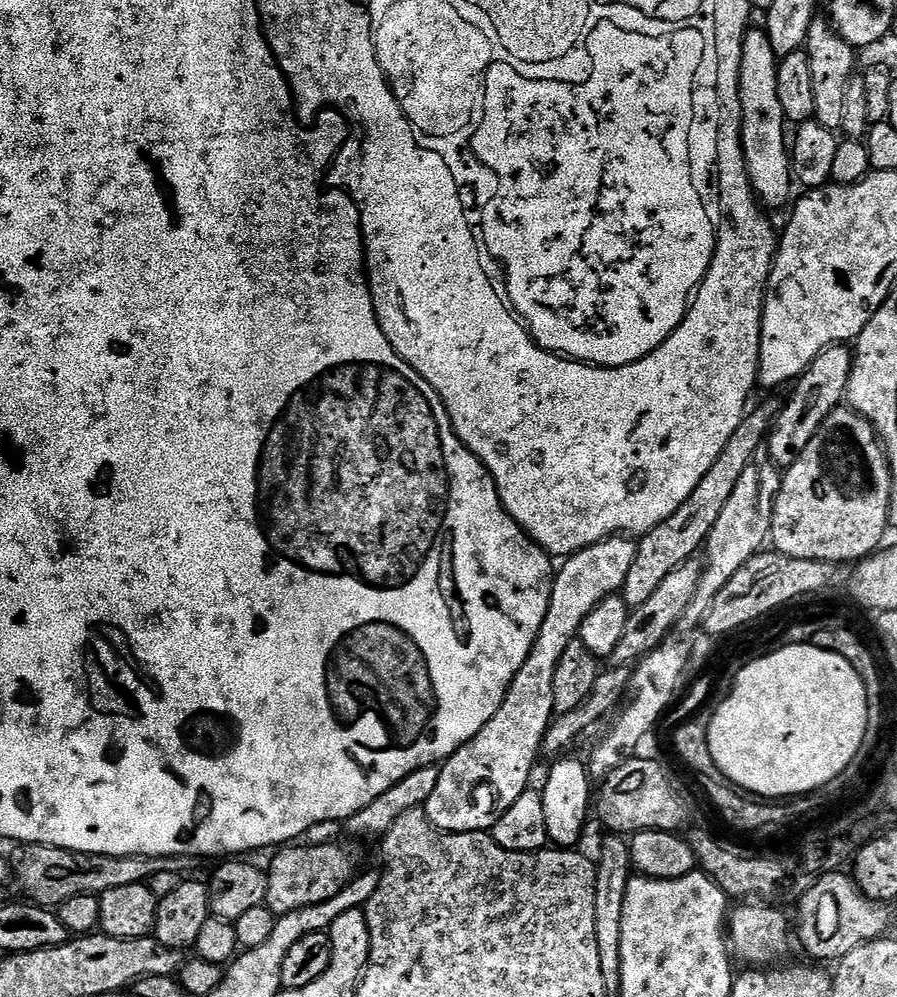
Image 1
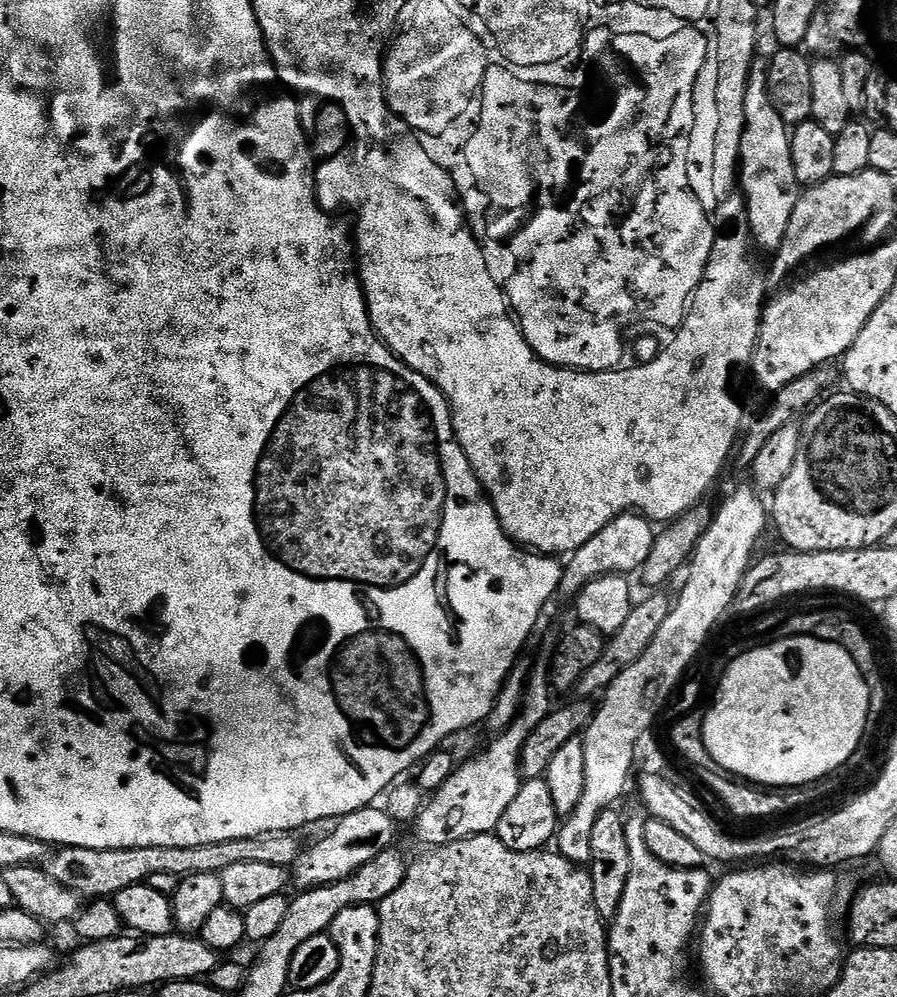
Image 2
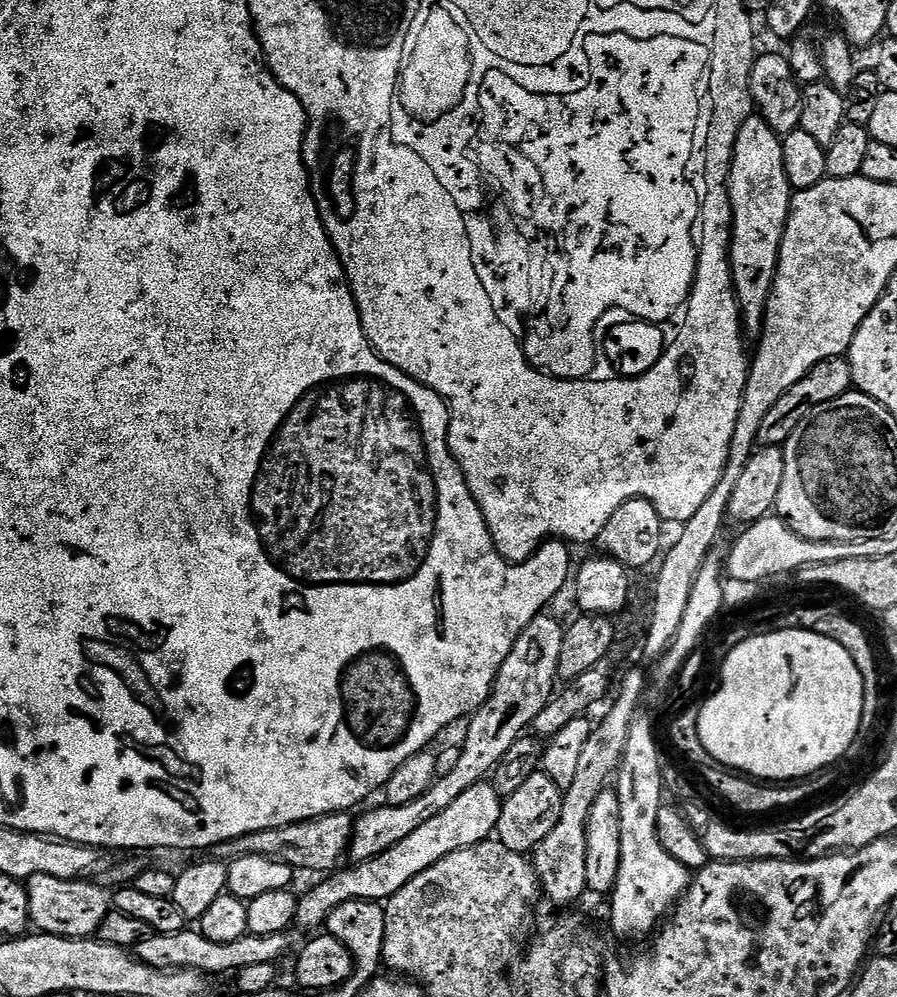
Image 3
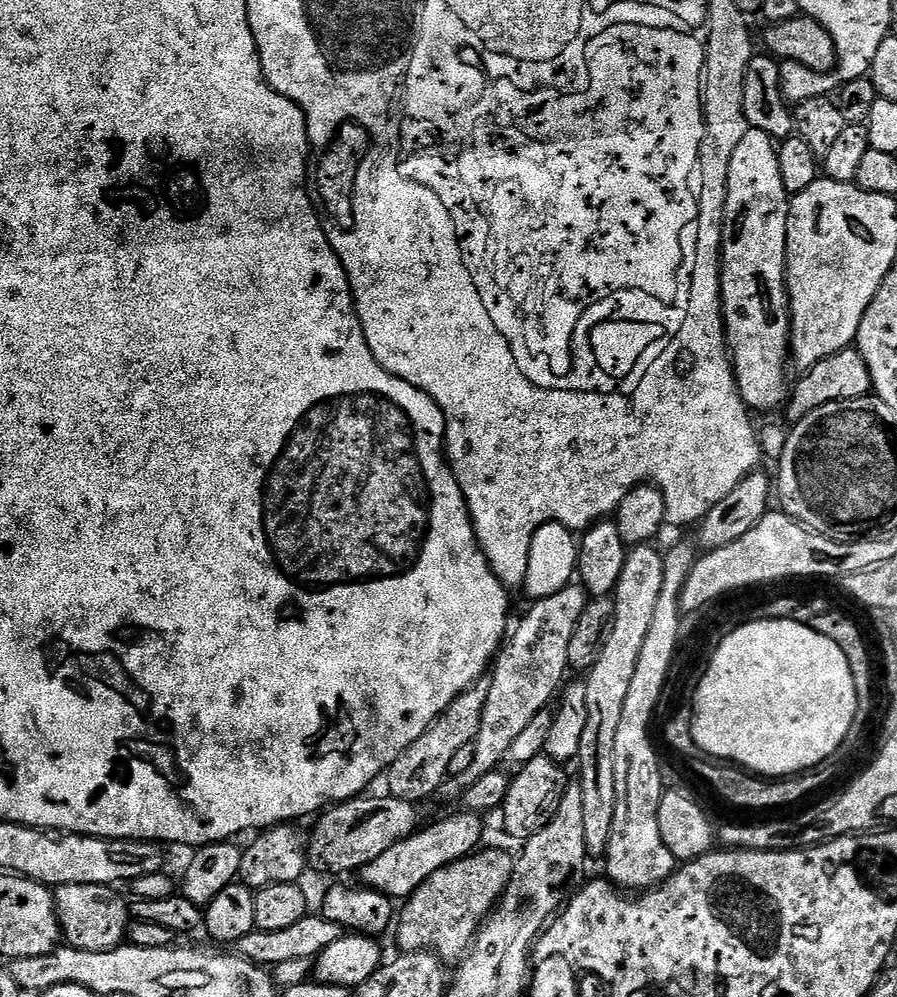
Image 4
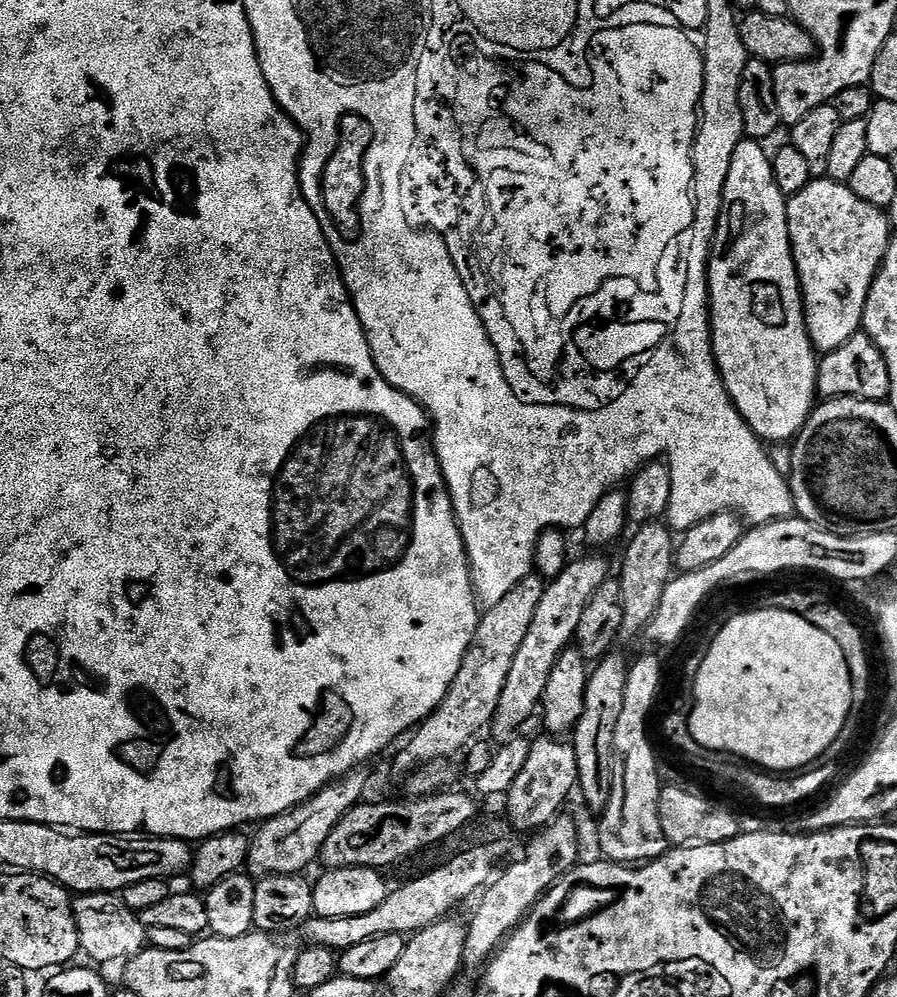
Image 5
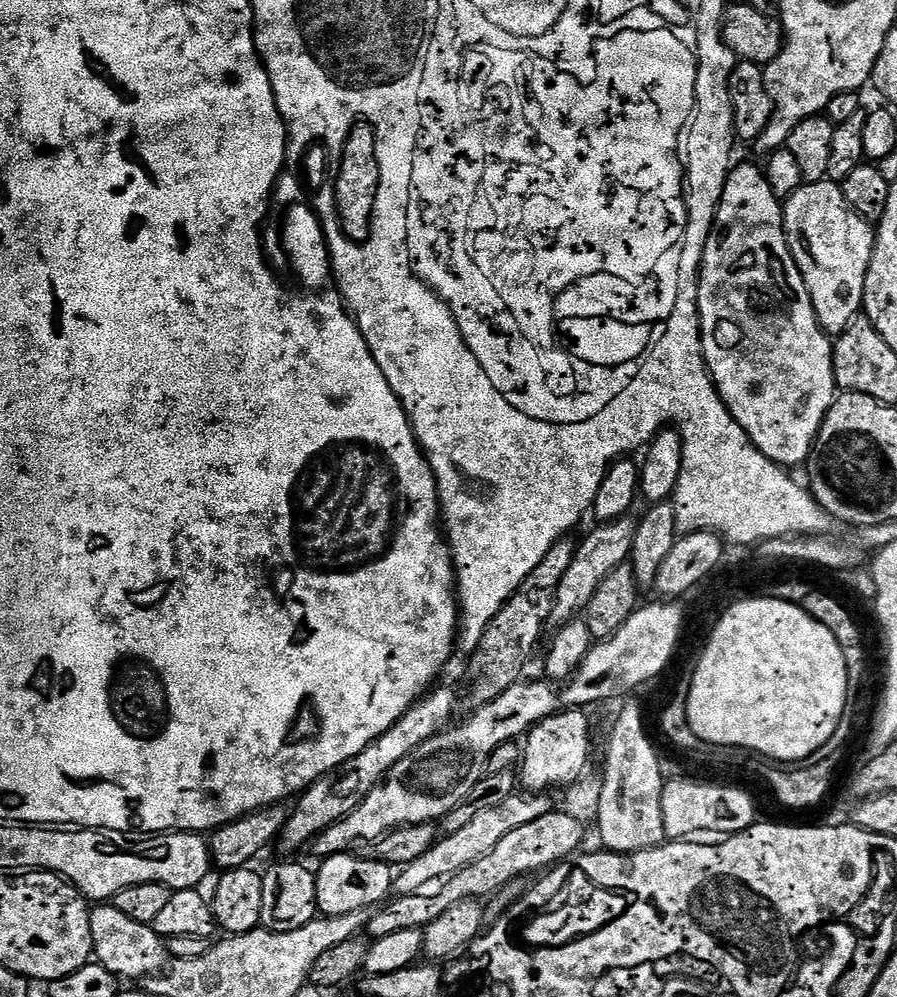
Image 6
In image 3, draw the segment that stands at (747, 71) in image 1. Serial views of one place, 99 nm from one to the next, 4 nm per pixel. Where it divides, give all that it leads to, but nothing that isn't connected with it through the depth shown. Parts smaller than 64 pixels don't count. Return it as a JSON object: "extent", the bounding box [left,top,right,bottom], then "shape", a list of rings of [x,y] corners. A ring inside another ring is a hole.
{"extent":[728,114,794,338],"shape":[[[758,114],[749,116],[736,139],[732,151],[732,171],[728,173],[728,197],[732,203],[732,285],[736,287],[736,300],[740,303],[743,331],[752,338],[759,337],[764,327],[764,311],[768,309],[772,284],[776,281],[780,243],[784,237],[788,211],[792,208],[794,189],[786,178],[786,166],[782,158],[783,145],[783,139],[777,136],[776,131],[763,118]]]}

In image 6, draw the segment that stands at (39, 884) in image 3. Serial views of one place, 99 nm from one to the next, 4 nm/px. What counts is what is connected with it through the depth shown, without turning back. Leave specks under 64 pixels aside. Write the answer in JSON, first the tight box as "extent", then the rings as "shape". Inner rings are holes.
{"extent":[90,902,170,981],"shape":[[[100,902],[92,908],[90,934],[95,959],[117,978],[129,976],[130,979],[139,981],[163,972],[170,963],[165,937],[159,936],[150,924],[126,918],[126,914],[122,914],[122,910],[118,910],[115,903]]]}

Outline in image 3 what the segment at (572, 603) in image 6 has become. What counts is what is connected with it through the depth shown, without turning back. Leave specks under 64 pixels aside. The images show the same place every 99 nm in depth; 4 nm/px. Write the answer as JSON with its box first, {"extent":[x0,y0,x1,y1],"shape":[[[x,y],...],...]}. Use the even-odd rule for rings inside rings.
{"extent":[348,615,565,864],"shape":[[[548,615],[535,616],[530,626],[526,626],[526,630],[518,634],[510,654],[506,654],[506,662],[502,662],[498,670],[491,694],[467,721],[468,733],[460,748],[458,766],[454,766],[450,774],[437,776],[435,784],[427,785],[420,796],[410,802],[385,803],[384,808],[372,808],[360,817],[355,817],[352,842],[348,846],[348,856],[355,863],[361,864],[370,858],[378,858],[378,854],[390,850],[390,846],[398,846],[398,842],[414,834],[418,826],[423,826],[425,822],[430,822],[430,818],[442,814],[442,810],[449,808],[460,795],[466,794],[470,786],[487,781],[506,750],[510,750],[516,739],[529,731],[534,718],[542,714],[542,706],[546,706],[546,702],[552,699],[558,688],[558,654],[562,654],[565,625]]]}

